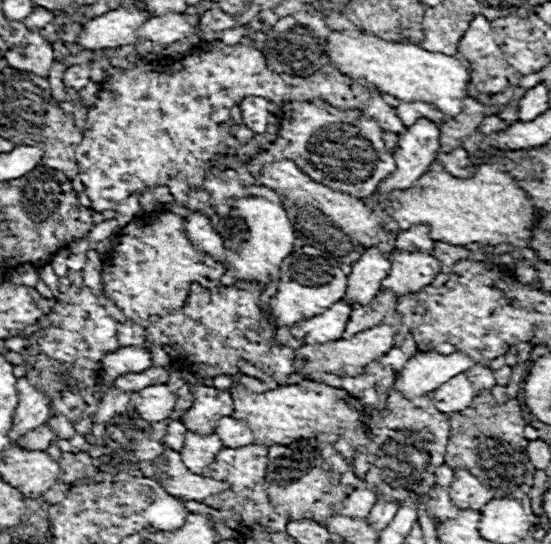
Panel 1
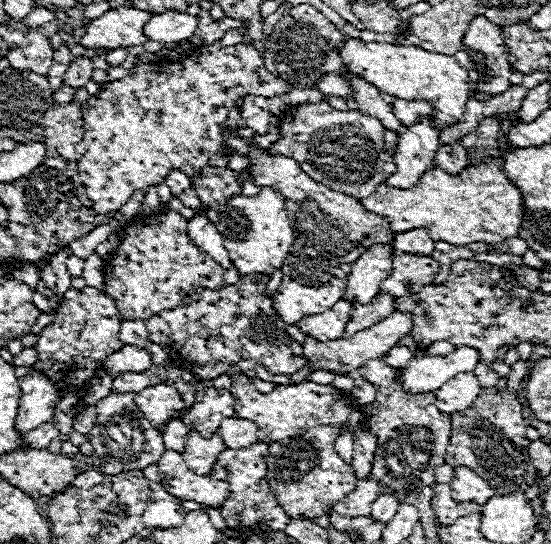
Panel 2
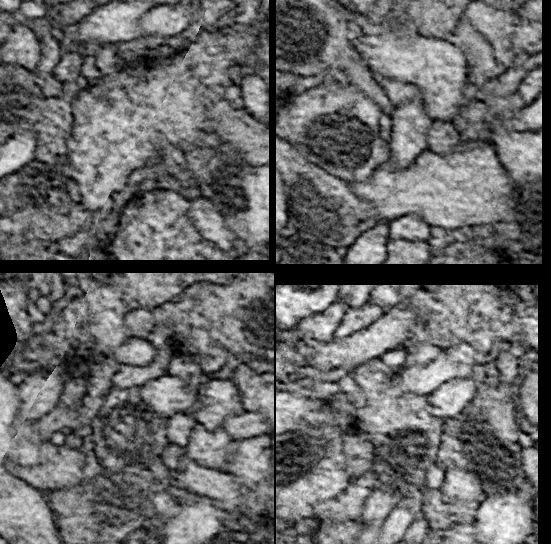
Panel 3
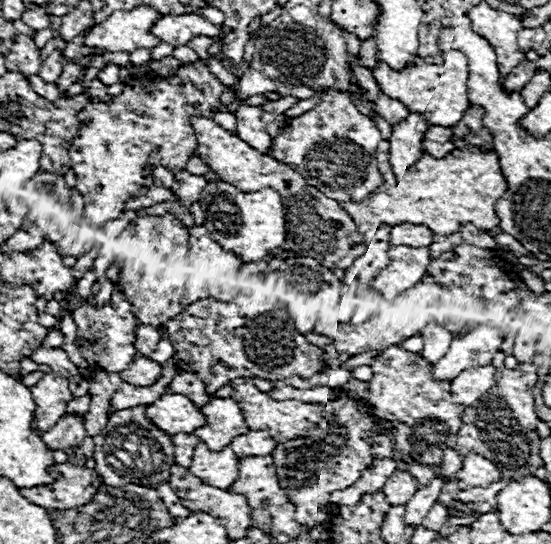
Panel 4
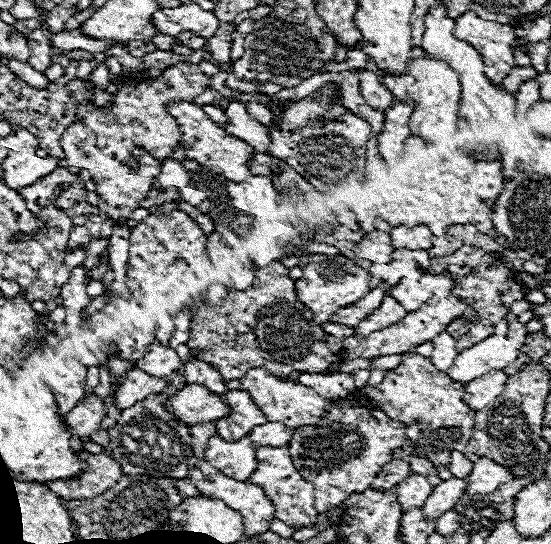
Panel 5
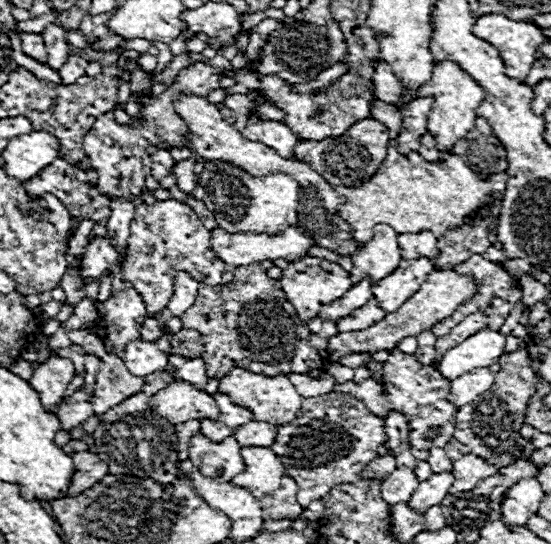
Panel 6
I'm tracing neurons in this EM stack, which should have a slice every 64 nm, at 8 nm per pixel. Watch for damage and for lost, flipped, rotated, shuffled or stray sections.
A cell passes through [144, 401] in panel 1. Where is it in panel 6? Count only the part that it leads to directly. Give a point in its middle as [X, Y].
[181, 402]

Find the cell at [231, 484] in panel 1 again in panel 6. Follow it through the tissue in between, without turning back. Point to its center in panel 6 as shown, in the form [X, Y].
[264, 476]

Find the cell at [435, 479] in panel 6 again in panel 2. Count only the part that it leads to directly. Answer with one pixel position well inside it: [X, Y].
[396, 532]

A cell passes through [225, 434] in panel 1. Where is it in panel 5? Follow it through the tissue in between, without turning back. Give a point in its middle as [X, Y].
[273, 434]

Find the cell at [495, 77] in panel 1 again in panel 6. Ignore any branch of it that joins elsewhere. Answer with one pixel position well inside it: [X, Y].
[516, 41]

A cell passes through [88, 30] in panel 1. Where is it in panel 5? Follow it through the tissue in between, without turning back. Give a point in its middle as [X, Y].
[127, 18]

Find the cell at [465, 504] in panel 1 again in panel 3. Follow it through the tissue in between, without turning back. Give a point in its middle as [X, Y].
[459, 486]

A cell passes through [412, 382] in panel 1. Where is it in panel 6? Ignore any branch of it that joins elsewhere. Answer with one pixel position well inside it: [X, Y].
[484, 348]

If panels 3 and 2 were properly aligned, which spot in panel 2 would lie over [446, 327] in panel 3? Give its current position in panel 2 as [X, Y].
[455, 322]

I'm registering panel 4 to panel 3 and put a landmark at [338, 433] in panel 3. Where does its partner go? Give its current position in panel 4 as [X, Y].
[355, 421]

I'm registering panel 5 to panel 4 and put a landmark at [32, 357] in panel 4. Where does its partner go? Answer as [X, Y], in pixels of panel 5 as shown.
[33, 357]

